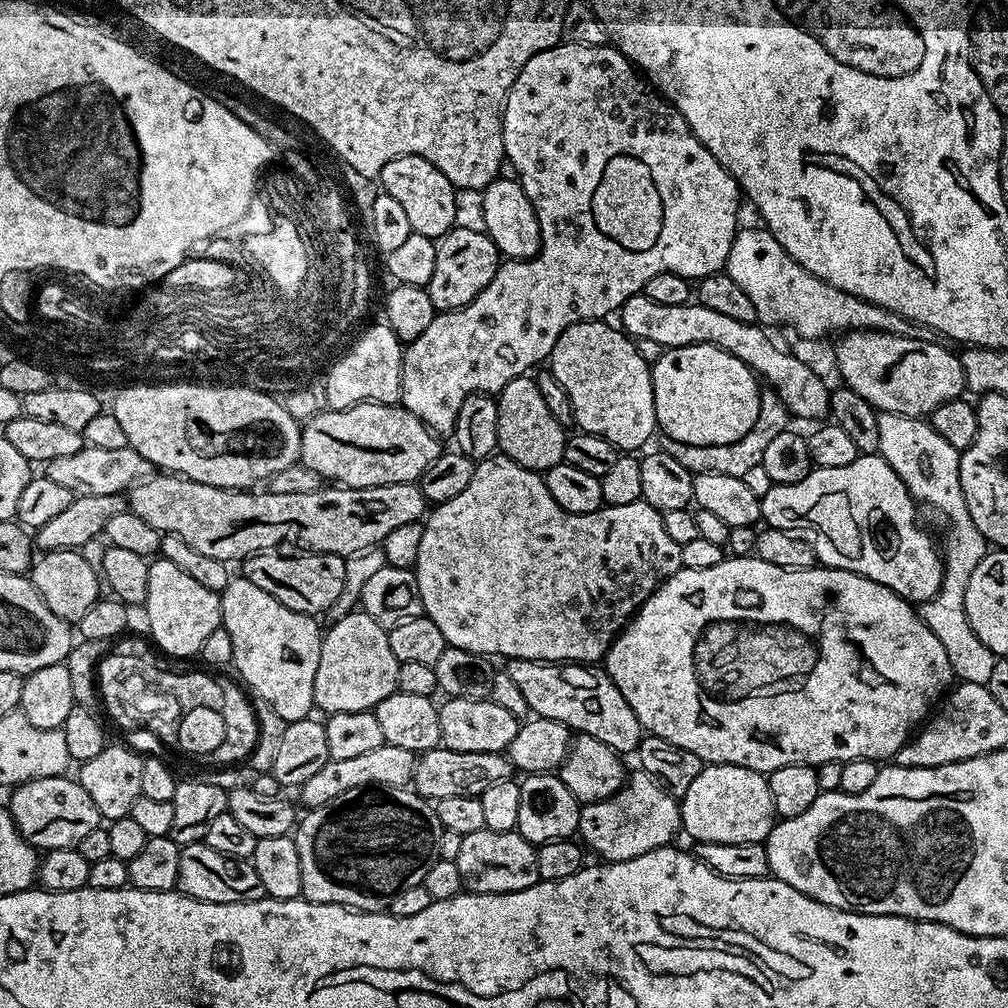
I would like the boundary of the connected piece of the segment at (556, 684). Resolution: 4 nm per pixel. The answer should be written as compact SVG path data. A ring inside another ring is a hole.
M508 660L506 670L526 697L529 713L562 722L573 733L598 738L598 742L606 742L606 746L621 754L639 749L642 729L638 714L630 710L630 702L622 698L622 690L614 686L607 672L579 662L542 660Z

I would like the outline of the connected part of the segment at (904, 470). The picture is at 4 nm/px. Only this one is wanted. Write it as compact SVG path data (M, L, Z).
M881 412L878 415L878 446L880 447L879 455L883 456L885 462L891 466L894 474L902 478L902 482L910 490L912 499L921 505L929 504L944 515L944 544L942 540L944 577L939 594L933 600L925 600L922 605L922 615L926 626L930 626L930 630L934 630L934 638L942 642L942 647L946 650L946 658L950 658L952 675L957 681L966 684L988 684L990 673L994 671L998 657L989 648L982 646L978 634L970 630L970 622L966 618L966 585L970 583L970 574L974 574L978 562L982 562L982 558L990 551L990 545L978 530L978 526L974 526L970 518L970 510L966 506L966 498L962 494L961 449L950 446L950 442L946 442L946 438L942 438L942 434L938 434L938 430L934 430L927 419L903 416L893 412Z

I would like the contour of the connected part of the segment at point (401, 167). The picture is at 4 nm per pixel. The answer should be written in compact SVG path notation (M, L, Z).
M399 156L386 162L380 171L378 183L383 192L390 194L390 198L395 198L404 207L413 232L437 241L457 223L458 189L450 182L450 178L446 178L446 174L442 174L442 170L438 170L438 166L426 162L426 158Z

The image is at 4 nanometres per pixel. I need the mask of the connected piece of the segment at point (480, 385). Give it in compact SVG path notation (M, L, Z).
M561 42L552 48L542 50L522 66L514 86L508 91L504 100L502 113L504 122L504 154L507 163L512 163L515 175L520 181L526 198L534 206L538 214L540 227L540 252L532 260L505 259L494 278L466 307L453 312L437 312L434 322L418 334L404 348L402 362L402 386L400 387L400 404L410 410L430 431L443 434L455 433L458 422L458 410L462 410L462 402L474 392L499 394L514 378L525 375L549 359L558 342L558 338L571 324L584 324L587 320L604 320L608 315L619 313L622 305L631 296L643 293L646 282L654 278L654 274L673 272L689 278L703 278L721 271L728 263L730 246L734 242L740 220L740 200L742 193L735 178L724 169L722 162L698 142L698 138L690 130L686 118L660 95L651 83L638 71L635 64L628 60L619 47L603 44L602 46L578 46L571 42Z

